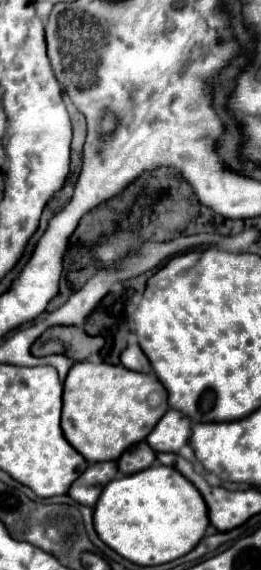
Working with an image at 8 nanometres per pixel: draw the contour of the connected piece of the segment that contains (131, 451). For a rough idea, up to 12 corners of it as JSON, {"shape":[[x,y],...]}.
{"shape":[[142,440],[118,458],[122,474],[152,466],[156,452]]}

